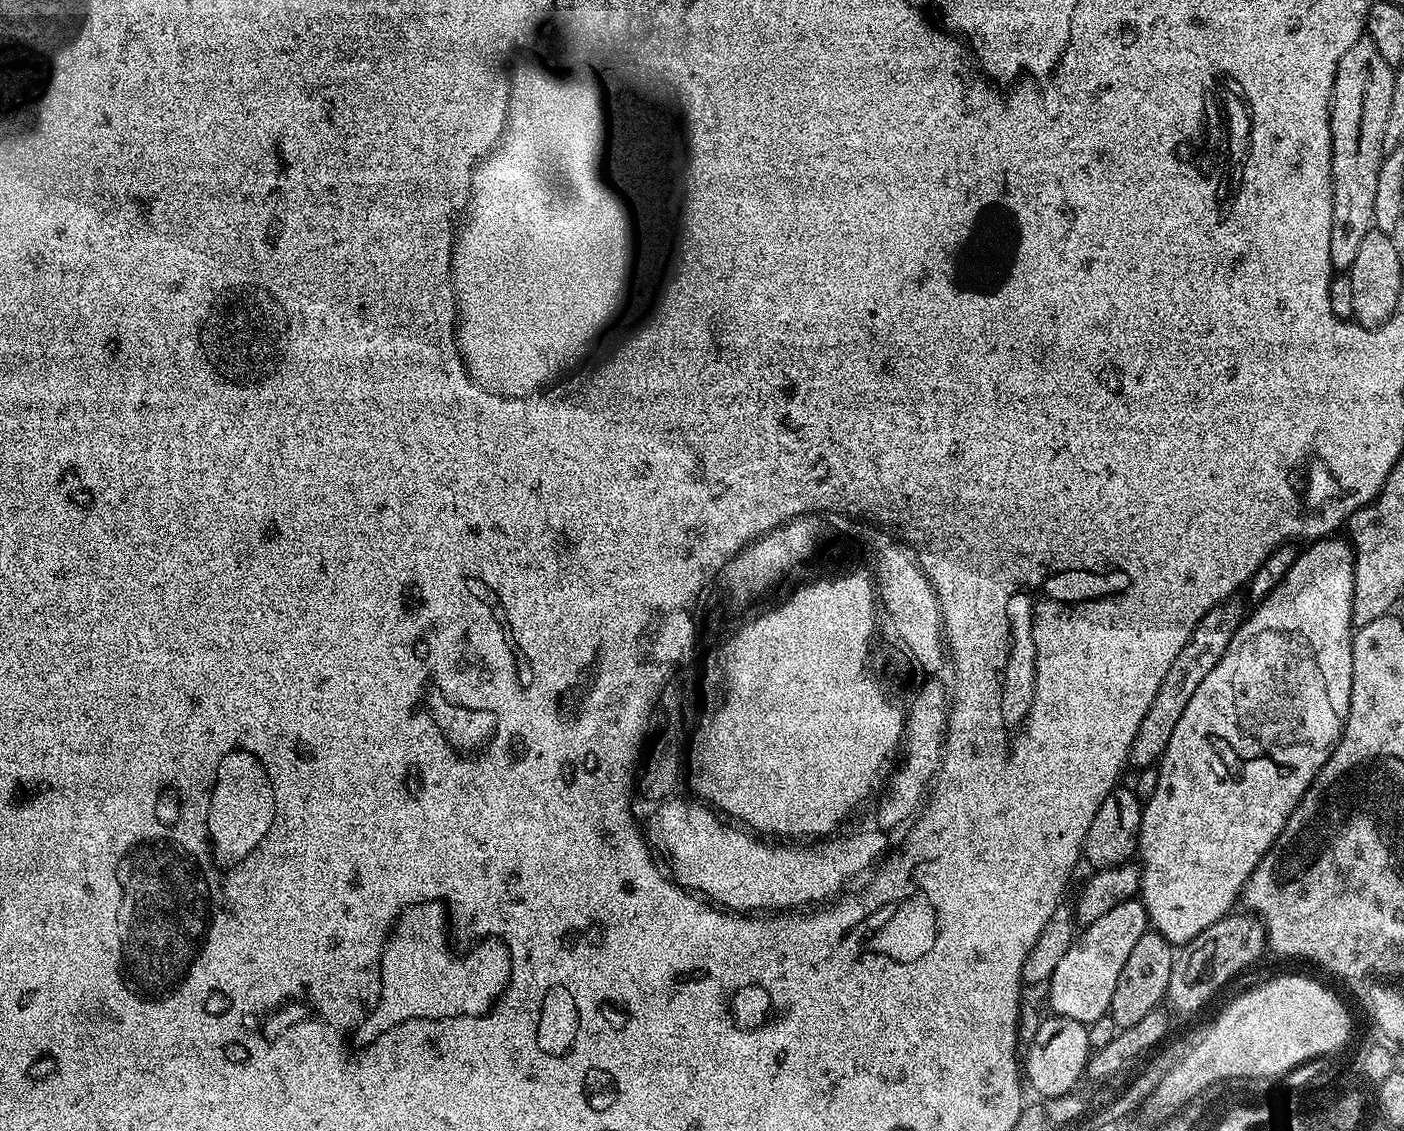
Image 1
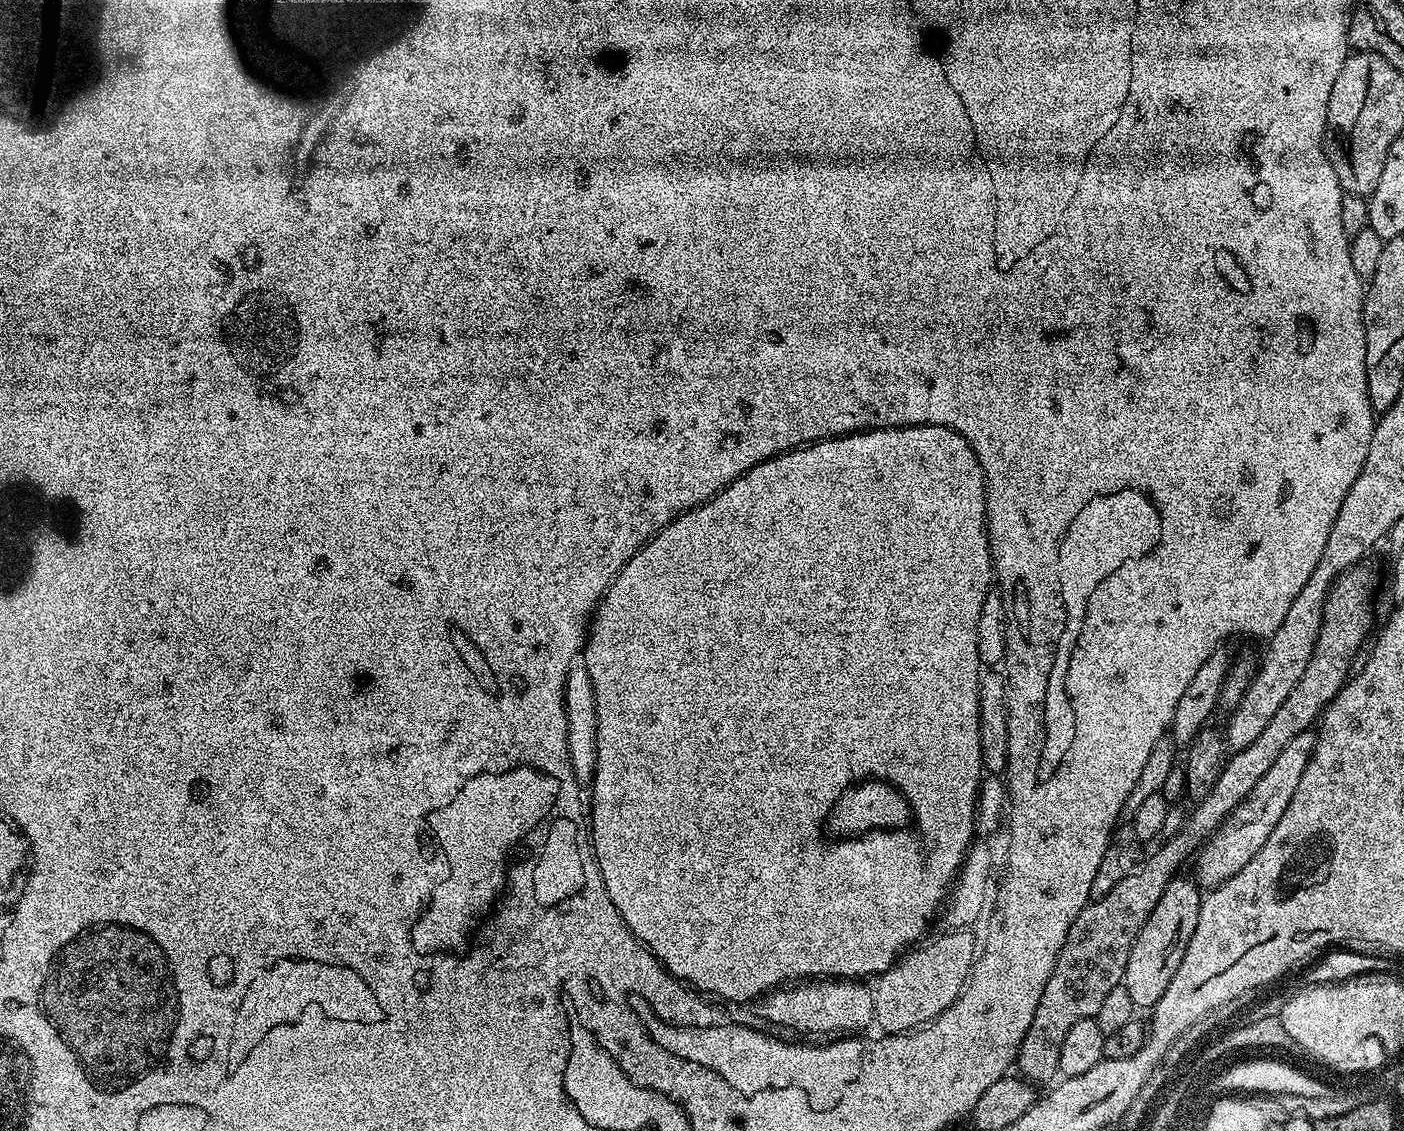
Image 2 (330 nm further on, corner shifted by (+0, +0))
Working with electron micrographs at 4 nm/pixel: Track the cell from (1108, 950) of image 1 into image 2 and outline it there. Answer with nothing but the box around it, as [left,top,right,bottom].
[1194,730,1316,890]

